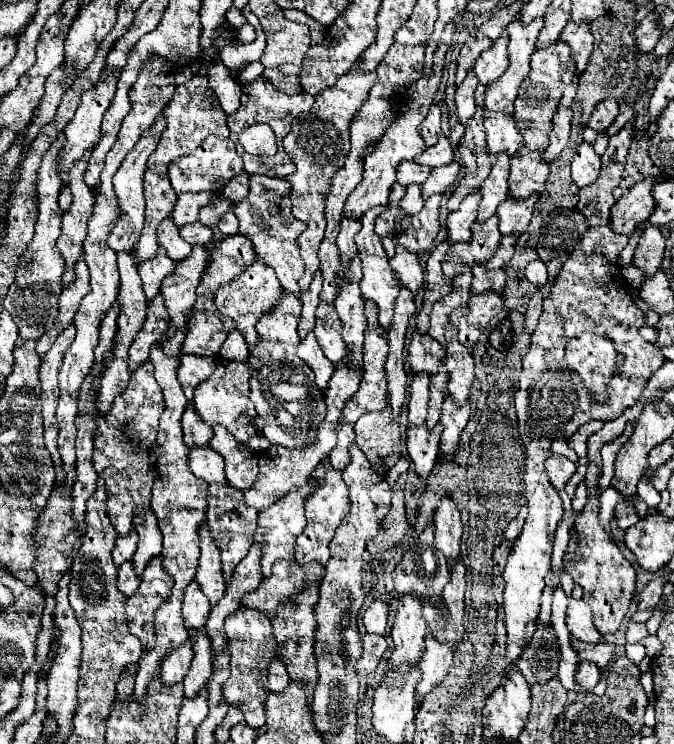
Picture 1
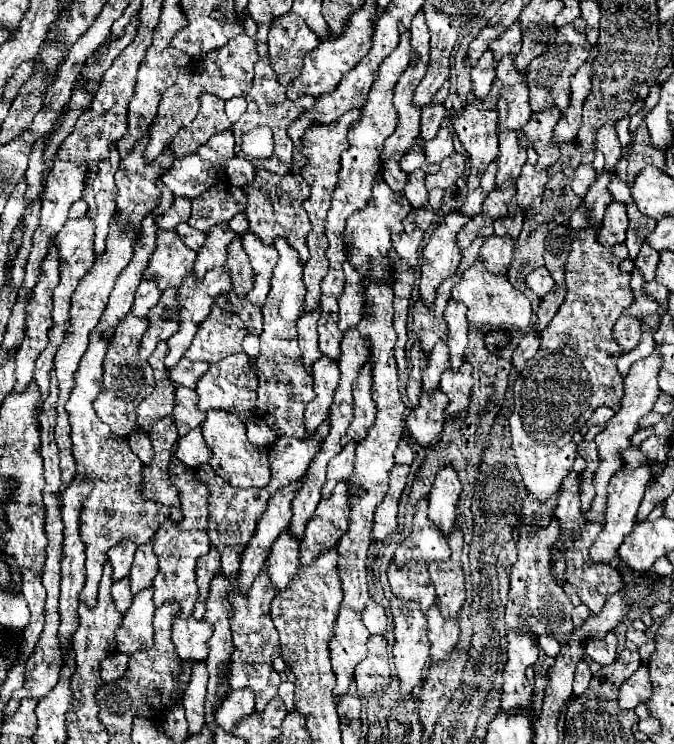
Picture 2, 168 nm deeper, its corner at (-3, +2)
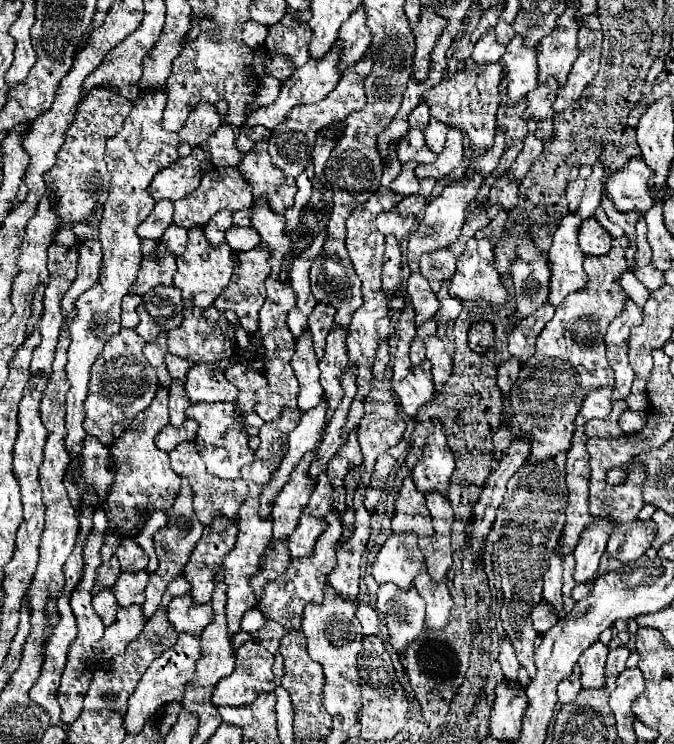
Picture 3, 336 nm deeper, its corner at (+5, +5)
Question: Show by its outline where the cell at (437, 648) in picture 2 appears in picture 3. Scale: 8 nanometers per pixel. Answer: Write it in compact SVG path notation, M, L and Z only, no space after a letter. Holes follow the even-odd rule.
M423 573L419 579L415 579L415 589L427 603L427 615L425 623L429 629L445 629L445 617L449 617L449 611L453 609L453 599L445 587L445 583L431 585L431 577Z

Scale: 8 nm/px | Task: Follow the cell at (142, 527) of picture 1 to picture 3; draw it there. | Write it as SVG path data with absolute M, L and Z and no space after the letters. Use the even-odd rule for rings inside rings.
M143 569L143 571L123 571L113 587L113 593L119 601L121 607L127 607L131 603L137 603L137 605L143 605L143 599L145 599L145 587L147 587L147 581L149 581L149 573Z

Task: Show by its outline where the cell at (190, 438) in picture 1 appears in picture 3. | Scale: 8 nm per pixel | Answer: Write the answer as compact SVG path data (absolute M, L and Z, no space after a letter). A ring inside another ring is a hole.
M173 381L173 387L171 387L171 393L169 393L169 415L171 415L171 425L173 427L181 427L183 421L187 419L185 411L189 407L189 399L185 395L185 389L183 389L183 383L181 381Z

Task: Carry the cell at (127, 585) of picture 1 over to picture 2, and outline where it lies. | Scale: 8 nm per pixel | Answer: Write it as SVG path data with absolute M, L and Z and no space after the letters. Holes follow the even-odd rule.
M123 578L123 580L115 582L113 588L111 588L111 596L113 596L113 602L115 602L117 610L121 614L125 614L131 606L131 600L133 600L133 594L129 590L129 578Z

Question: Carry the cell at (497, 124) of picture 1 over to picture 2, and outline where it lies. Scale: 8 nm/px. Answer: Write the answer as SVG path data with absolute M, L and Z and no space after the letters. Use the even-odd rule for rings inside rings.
M501 58L497 66L497 78L503 82L503 92L499 96L499 130L519 132L529 116L533 114L529 106L527 74L515 70L513 58Z

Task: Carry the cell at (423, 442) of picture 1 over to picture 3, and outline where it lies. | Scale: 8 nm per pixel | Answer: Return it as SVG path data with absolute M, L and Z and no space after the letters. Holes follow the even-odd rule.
M423 361L419 367L413 367L411 373L407 375L407 379L403 381L391 381L393 393L399 399L401 409L415 419L419 409L429 403L433 399L435 387L433 387L433 379L431 379L431 363Z

